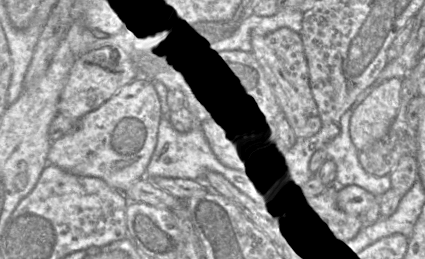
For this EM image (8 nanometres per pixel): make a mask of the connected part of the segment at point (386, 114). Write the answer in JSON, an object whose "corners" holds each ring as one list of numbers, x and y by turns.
{"corners":[[391,78,377,87,355,108,350,119,350,137,363,151,383,137,400,108,401,78]]}

